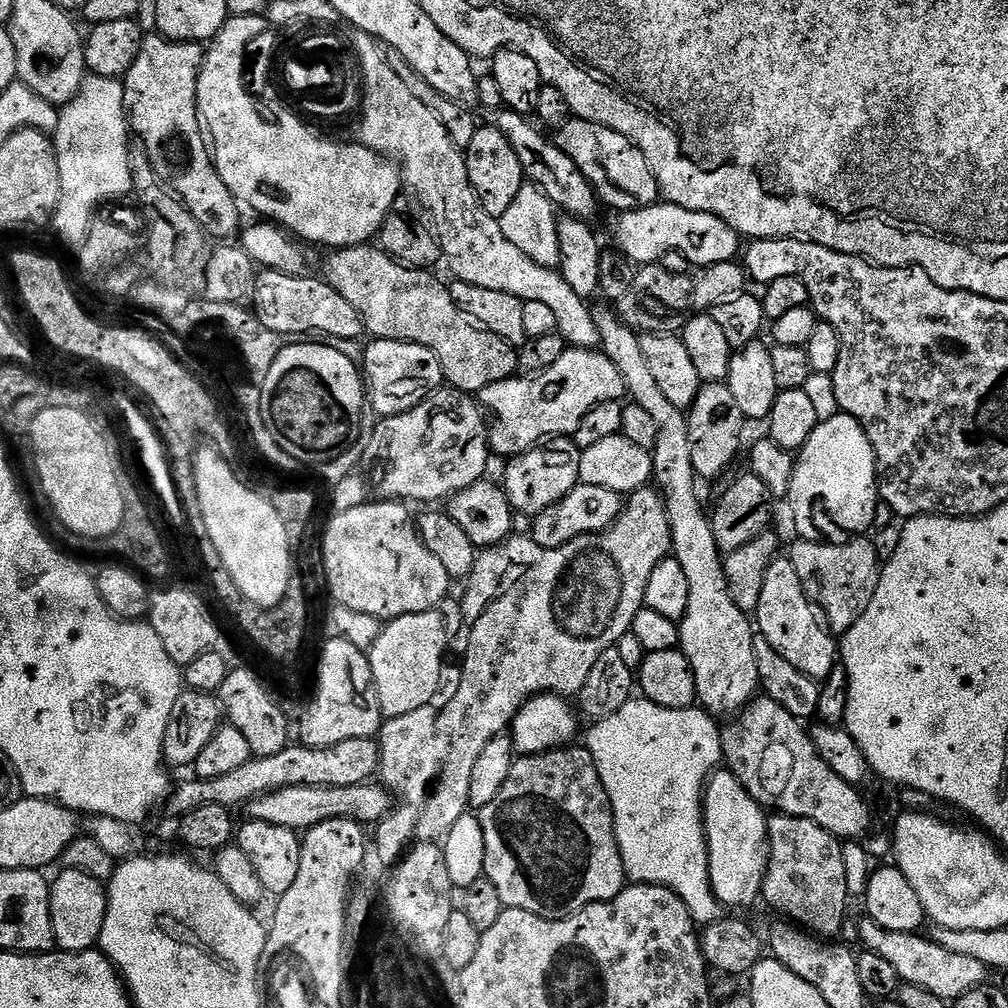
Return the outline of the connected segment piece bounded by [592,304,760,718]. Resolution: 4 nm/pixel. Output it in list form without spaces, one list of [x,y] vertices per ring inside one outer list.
[[[600,304],[595,305],[592,308],[592,317],[594,318],[594,326],[598,326],[598,334],[600,335],[600,348],[602,349],[604,356],[610,358],[610,362],[614,362],[614,366],[618,366],[618,374],[622,374],[624,379],[624,386],[627,395],[630,397],[631,403],[642,406],[642,410],[647,410],[650,416],[654,418],[654,422],[658,422],[658,442],[652,448],[652,471],[654,473],[654,484],[657,489],[662,493],[664,498],[664,509],[668,515],[668,521],[670,522],[670,530],[672,531],[672,551],[671,555],[678,562],[678,566],[682,566],[682,570],[686,573],[686,583],[690,586],[690,603],[686,605],[686,614],[680,619],[680,646],[679,651],[684,653],[684,656],[690,662],[690,670],[694,670],[694,686],[696,687],[696,699],[699,707],[703,708],[705,712],[711,714],[713,717],[721,718],[720,716],[728,716],[724,718],[732,718],[737,714],[744,711],[753,700],[757,699],[758,689],[760,688],[760,679],[758,678],[758,662],[754,658],[754,642],[756,636],[754,635],[754,624],[750,619],[749,613],[746,613],[734,603],[734,598],[730,596],[730,590],[728,589],[728,583],[726,582],[726,574],[724,573],[724,561],[722,559],[722,553],[720,548],[716,544],[714,538],[714,530],[712,529],[712,521],[706,515],[706,508],[700,505],[700,500],[696,497],[696,484],[698,485],[698,477],[694,466],[692,465],[692,459],[690,458],[690,430],[688,429],[688,417],[678,406],[671,404],[670,400],[666,398],[666,395],[662,394],[661,387],[658,386],[657,379],[653,377],[653,372],[650,371],[649,363],[646,362],[646,357],[642,354],[642,342],[640,336],[630,326],[626,326],[620,321],[619,311],[607,308],[606,305]]]

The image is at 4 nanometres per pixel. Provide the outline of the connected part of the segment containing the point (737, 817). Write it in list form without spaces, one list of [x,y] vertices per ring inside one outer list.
[[[717,770],[709,776],[704,789],[704,833],[708,839],[710,882],[720,903],[729,909],[740,908],[743,904],[752,904],[761,895],[764,876],[768,872],[768,821],[769,817],[765,809],[748,793],[746,786],[738,782],[733,772]]]

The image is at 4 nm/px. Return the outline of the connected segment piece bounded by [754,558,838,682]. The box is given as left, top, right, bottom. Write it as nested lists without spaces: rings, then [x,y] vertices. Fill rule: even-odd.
[[[777,558],[770,562],[766,570],[766,582],[762,582],[762,598],[758,598],[758,606],[754,613],[754,624],[759,635],[764,636],[766,642],[770,642],[770,646],[774,646],[774,650],[778,650],[778,654],[782,654],[782,658],[790,662],[790,666],[798,666],[798,670],[802,670],[802,674],[806,674],[810,679],[824,682],[838,667],[837,637],[822,623],[802,582],[798,582],[798,570],[794,570],[791,559]]]

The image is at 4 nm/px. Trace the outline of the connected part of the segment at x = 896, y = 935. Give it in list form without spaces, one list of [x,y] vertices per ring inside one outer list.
[[[861,920],[860,940],[864,943],[863,947],[893,964],[903,983],[922,986],[922,990],[930,990],[930,994],[938,994],[938,998],[951,1002],[962,998],[962,994],[981,987],[987,981],[984,979],[990,976],[990,969],[978,962],[978,958],[953,954],[946,950],[946,946],[938,946],[927,935],[886,930],[873,920]]]

